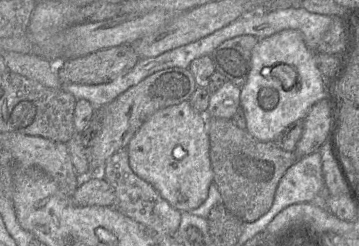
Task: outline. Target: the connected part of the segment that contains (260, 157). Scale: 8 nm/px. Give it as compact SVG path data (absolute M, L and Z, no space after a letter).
M206 117L210 143L210 160L214 183L220 191L225 207L242 222L254 222L269 211L274 202L277 186L285 172L297 161L294 151L279 148L274 141L260 141L246 129L237 127L232 119Z

